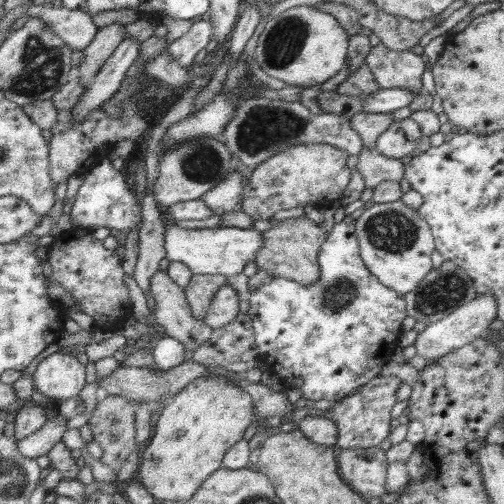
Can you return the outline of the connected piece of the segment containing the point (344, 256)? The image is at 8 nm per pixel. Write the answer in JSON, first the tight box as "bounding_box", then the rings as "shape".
{"bounding_box":[246,218,408,400],"shape":[[[346,218],[340,223],[334,224],[332,231],[327,234],[326,242],[322,244],[320,253],[318,253],[318,265],[320,265],[320,280],[310,284],[310,286],[302,286],[298,282],[294,282],[286,278],[270,278],[268,282],[260,284],[258,288],[250,291],[246,298],[250,300],[250,310],[248,312],[252,318],[252,329],[254,329],[254,338],[258,345],[261,360],[266,364],[266,370],[274,374],[278,374],[281,384],[288,389],[298,388],[302,392],[302,396],[307,399],[314,400],[340,400],[352,390],[364,386],[374,377],[380,375],[380,368],[390,360],[394,348],[397,346],[402,330],[402,322],[408,318],[407,306],[403,294],[398,294],[394,290],[390,290],[388,286],[384,286],[374,274],[370,273],[364,261],[362,261],[359,253],[359,241],[356,235],[355,221]]]}

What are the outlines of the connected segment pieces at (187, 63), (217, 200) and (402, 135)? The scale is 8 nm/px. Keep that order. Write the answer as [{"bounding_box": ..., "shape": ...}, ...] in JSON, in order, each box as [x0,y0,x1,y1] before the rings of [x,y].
[{"bounding_box":[168,18,212,69],"shape":[[[201,18],[194,20],[190,29],[168,46],[172,58],[180,66],[190,69],[198,52],[209,43],[212,30],[210,21]]]},{"bounding_box":[201,168,245,215],"shape":[[[232,168],[215,188],[206,192],[201,200],[213,211],[214,215],[222,215],[235,211],[242,201],[245,180],[236,168]]]},{"bounding_box":[376,118,422,158],"shape":[[[412,118],[392,121],[376,142],[376,148],[387,157],[404,158],[420,144],[422,138],[420,125]]]}]

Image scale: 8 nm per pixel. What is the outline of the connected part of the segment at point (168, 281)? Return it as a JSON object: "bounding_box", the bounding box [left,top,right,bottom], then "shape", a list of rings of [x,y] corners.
{"bounding_box":[150,271,214,354],"shape":[[[166,271],[151,276],[150,291],[156,305],[155,322],[164,327],[168,337],[178,339],[186,352],[190,354],[210,338],[214,328],[191,314],[184,289]]]}

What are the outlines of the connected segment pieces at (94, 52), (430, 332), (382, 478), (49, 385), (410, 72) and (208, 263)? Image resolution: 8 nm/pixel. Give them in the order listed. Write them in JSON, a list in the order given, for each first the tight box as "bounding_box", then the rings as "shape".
[{"bounding_box":[78,23,125,87],"shape":[[[120,23],[98,28],[96,36],[81,54],[82,61],[78,65],[78,72],[80,72],[78,79],[82,86],[87,87],[91,83],[97,72],[104,66],[106,60],[110,58],[114,49],[125,38],[124,32],[124,25]]]},{"bounding_box":[414,294,497,360],"shape":[[[490,294],[476,296],[474,301],[460,306],[460,308],[454,310],[448,317],[426,326],[426,328],[418,334],[414,343],[416,346],[415,355],[426,360],[444,356],[444,354],[448,354],[448,352],[456,350],[468,344],[470,341],[485,336],[489,330],[488,326],[492,324],[496,316],[497,307],[494,296]]]},{"bounding_box":[337,447,388,499],"shape":[[[380,447],[342,449],[337,452],[340,476],[365,499],[378,498],[385,492],[388,459]]]},{"bounding_box":[33,351,85,404],"shape":[[[57,351],[38,364],[33,374],[33,383],[40,394],[44,394],[56,404],[68,398],[74,398],[80,394],[80,390],[85,385],[85,364],[80,363],[69,351]]]},{"bounding_box":[365,43,426,93],"shape":[[[379,43],[370,49],[365,63],[370,67],[370,71],[374,74],[374,80],[380,89],[398,87],[416,93],[424,91],[422,74],[426,68],[425,62],[420,55],[412,53],[411,50],[392,50]]]},{"bounding_box":[164,224,265,278],"shape":[[[176,224],[168,225],[164,241],[165,258],[169,261],[183,262],[190,268],[193,275],[222,274],[227,278],[242,274],[246,264],[255,261],[256,254],[261,252],[265,244],[263,234],[254,229],[216,226],[203,230],[185,230]]]}]

